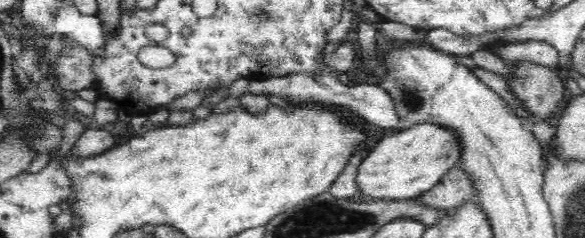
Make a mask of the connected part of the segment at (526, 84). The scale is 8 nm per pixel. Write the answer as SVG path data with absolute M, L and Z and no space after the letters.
M517 62L511 78L507 78L511 92L529 110L535 120L553 118L563 106L566 84L555 70L532 62Z

